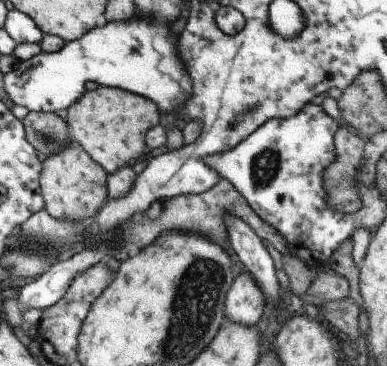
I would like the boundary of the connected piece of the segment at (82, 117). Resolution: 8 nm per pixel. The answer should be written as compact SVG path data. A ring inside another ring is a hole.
M102 86L87 91L67 110L65 120L68 136L108 175L115 174L121 166L132 165L143 156L146 135L159 122L159 110L151 100L116 88Z

